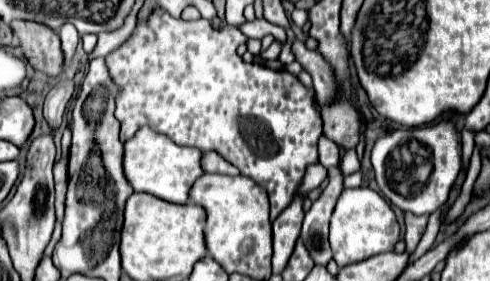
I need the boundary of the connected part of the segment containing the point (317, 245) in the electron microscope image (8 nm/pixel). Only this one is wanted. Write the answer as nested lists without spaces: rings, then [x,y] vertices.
[[[332,167],[328,171],[330,181],[322,195],[312,203],[310,211],[304,217],[304,227],[300,241],[308,249],[310,257],[316,265],[328,265],[332,261],[332,249],[328,245],[328,227],[330,227],[330,215],[336,207],[336,201],[342,193],[342,173],[338,167]]]

